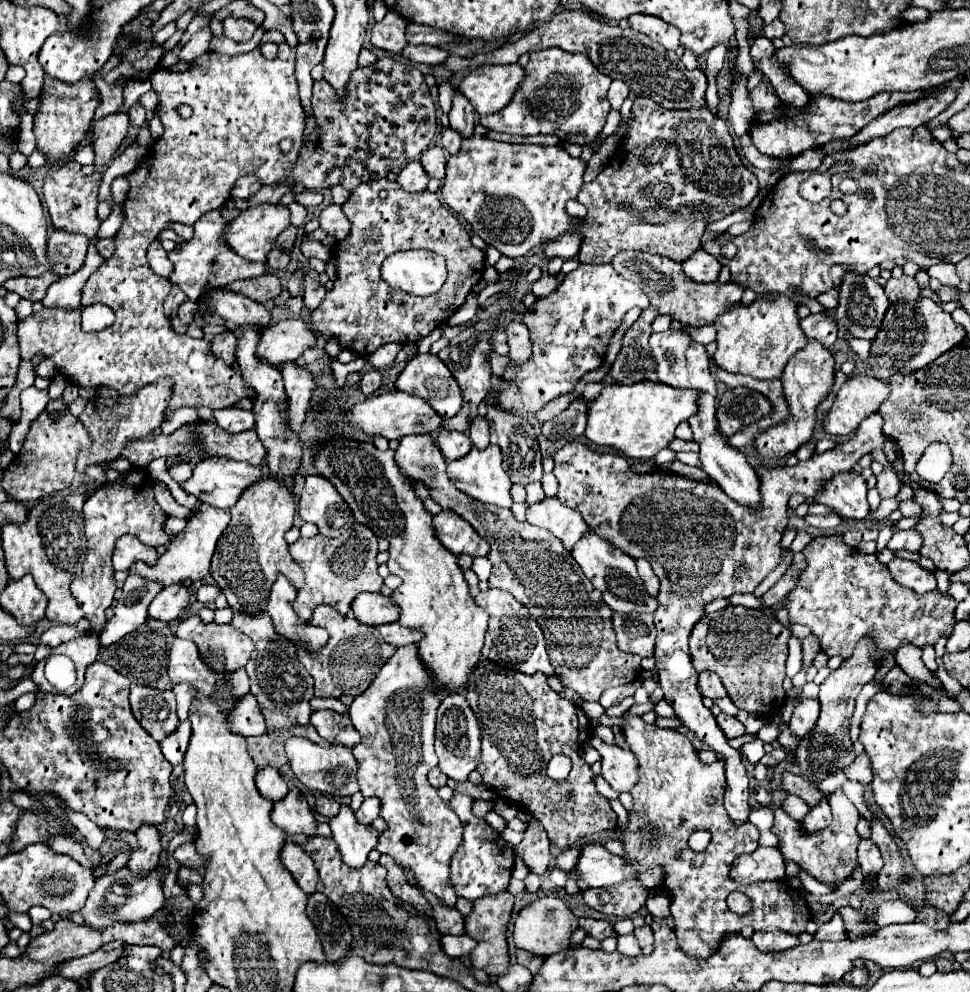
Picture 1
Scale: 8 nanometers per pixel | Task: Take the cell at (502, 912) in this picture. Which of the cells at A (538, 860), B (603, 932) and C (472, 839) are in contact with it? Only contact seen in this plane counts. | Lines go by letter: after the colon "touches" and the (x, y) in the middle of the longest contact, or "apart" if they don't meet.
A: apart
B: apart
C: touches (490, 895)

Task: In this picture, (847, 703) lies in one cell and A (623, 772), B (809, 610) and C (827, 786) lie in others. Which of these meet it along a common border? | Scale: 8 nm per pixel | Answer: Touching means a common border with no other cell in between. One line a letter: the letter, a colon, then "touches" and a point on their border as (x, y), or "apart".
A: apart
B: touches (871, 654)
C: touches (828, 775)

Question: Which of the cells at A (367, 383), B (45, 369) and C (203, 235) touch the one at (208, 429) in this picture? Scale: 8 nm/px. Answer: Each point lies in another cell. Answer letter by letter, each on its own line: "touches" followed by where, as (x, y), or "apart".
A: apart
B: apart
C: apart

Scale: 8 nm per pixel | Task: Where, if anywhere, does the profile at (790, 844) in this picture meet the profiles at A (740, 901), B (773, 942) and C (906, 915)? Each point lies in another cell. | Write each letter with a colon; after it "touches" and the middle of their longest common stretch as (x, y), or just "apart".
A: apart
B: apart
C: apart

